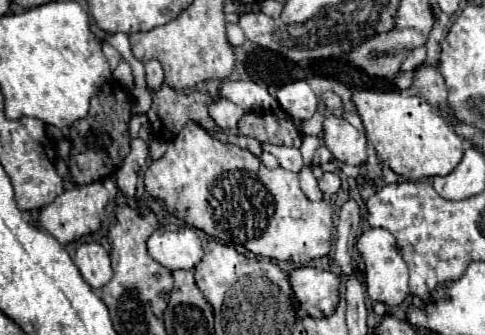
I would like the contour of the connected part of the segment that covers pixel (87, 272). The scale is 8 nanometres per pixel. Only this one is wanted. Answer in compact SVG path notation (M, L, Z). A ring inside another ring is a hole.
M97 242L81 244L77 248L75 266L79 268L79 272L85 278L85 282L89 282L89 286L93 286L93 288L103 288L113 276L109 254Z

